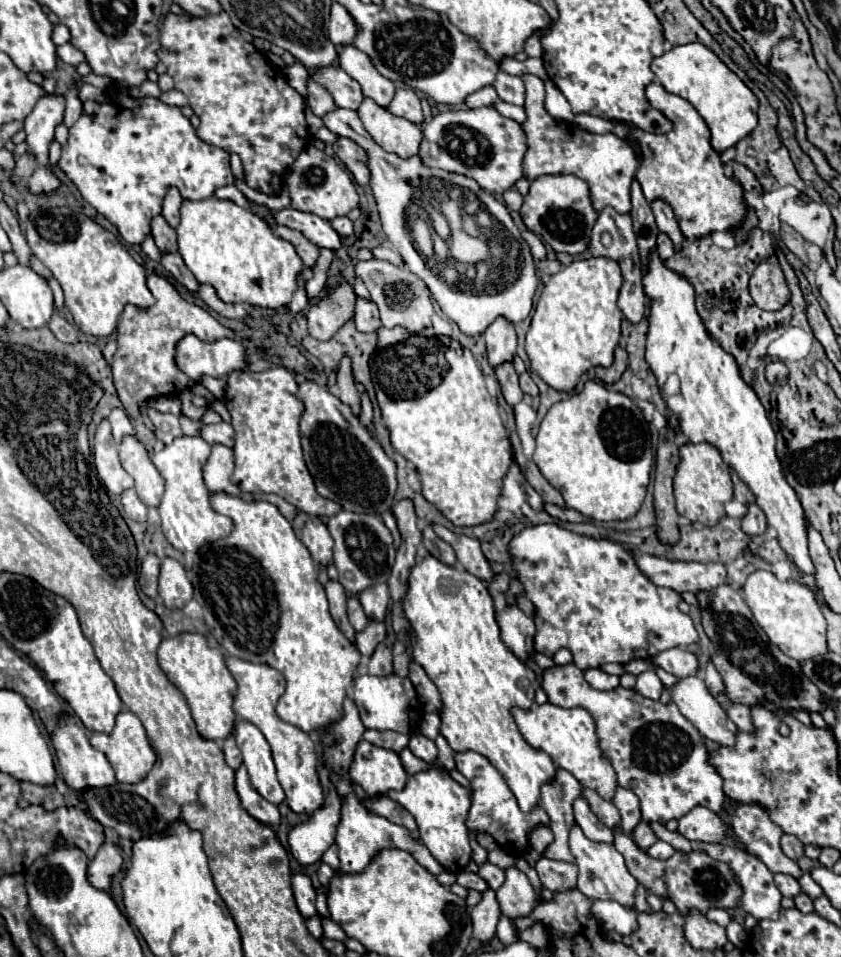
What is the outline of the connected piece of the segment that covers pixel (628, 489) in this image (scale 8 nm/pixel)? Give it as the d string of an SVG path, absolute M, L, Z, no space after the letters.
M589 380L583 392L555 404L547 412L537 434L537 450L533 454L533 462L551 482L551 486L561 492L569 508L575 508L577 512L593 520L627 520L639 512L651 476L653 450L649 426L643 418L641 408L629 396L607 390L605 384Z

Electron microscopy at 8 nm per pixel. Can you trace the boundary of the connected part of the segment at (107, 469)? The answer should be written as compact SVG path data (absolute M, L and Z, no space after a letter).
M103 420L97 426L93 452L95 452L97 476L101 478L101 482L105 484L109 494L121 494L123 490L133 488L133 478L123 470L123 466L119 462L117 448L111 440L111 426L107 420Z

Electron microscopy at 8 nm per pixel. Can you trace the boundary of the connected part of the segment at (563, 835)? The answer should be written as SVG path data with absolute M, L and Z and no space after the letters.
M561 768L557 770L555 782L541 788L539 806L545 808L545 812L549 814L549 820L551 820L549 826L555 834L555 840L543 852L545 858L575 862L575 858L573 858L573 854L567 846L567 838L569 838L571 826L575 824L575 820L573 820L573 800L579 794L581 794L581 784L577 782L577 778L573 774L569 774L567 770L561 770Z

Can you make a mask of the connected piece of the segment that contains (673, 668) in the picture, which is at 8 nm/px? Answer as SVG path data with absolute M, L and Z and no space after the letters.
M669 648L665 652L659 652L653 662L661 666L665 672L677 676L677 678L687 678L695 676L699 670L699 660L693 652L683 650L683 648Z

